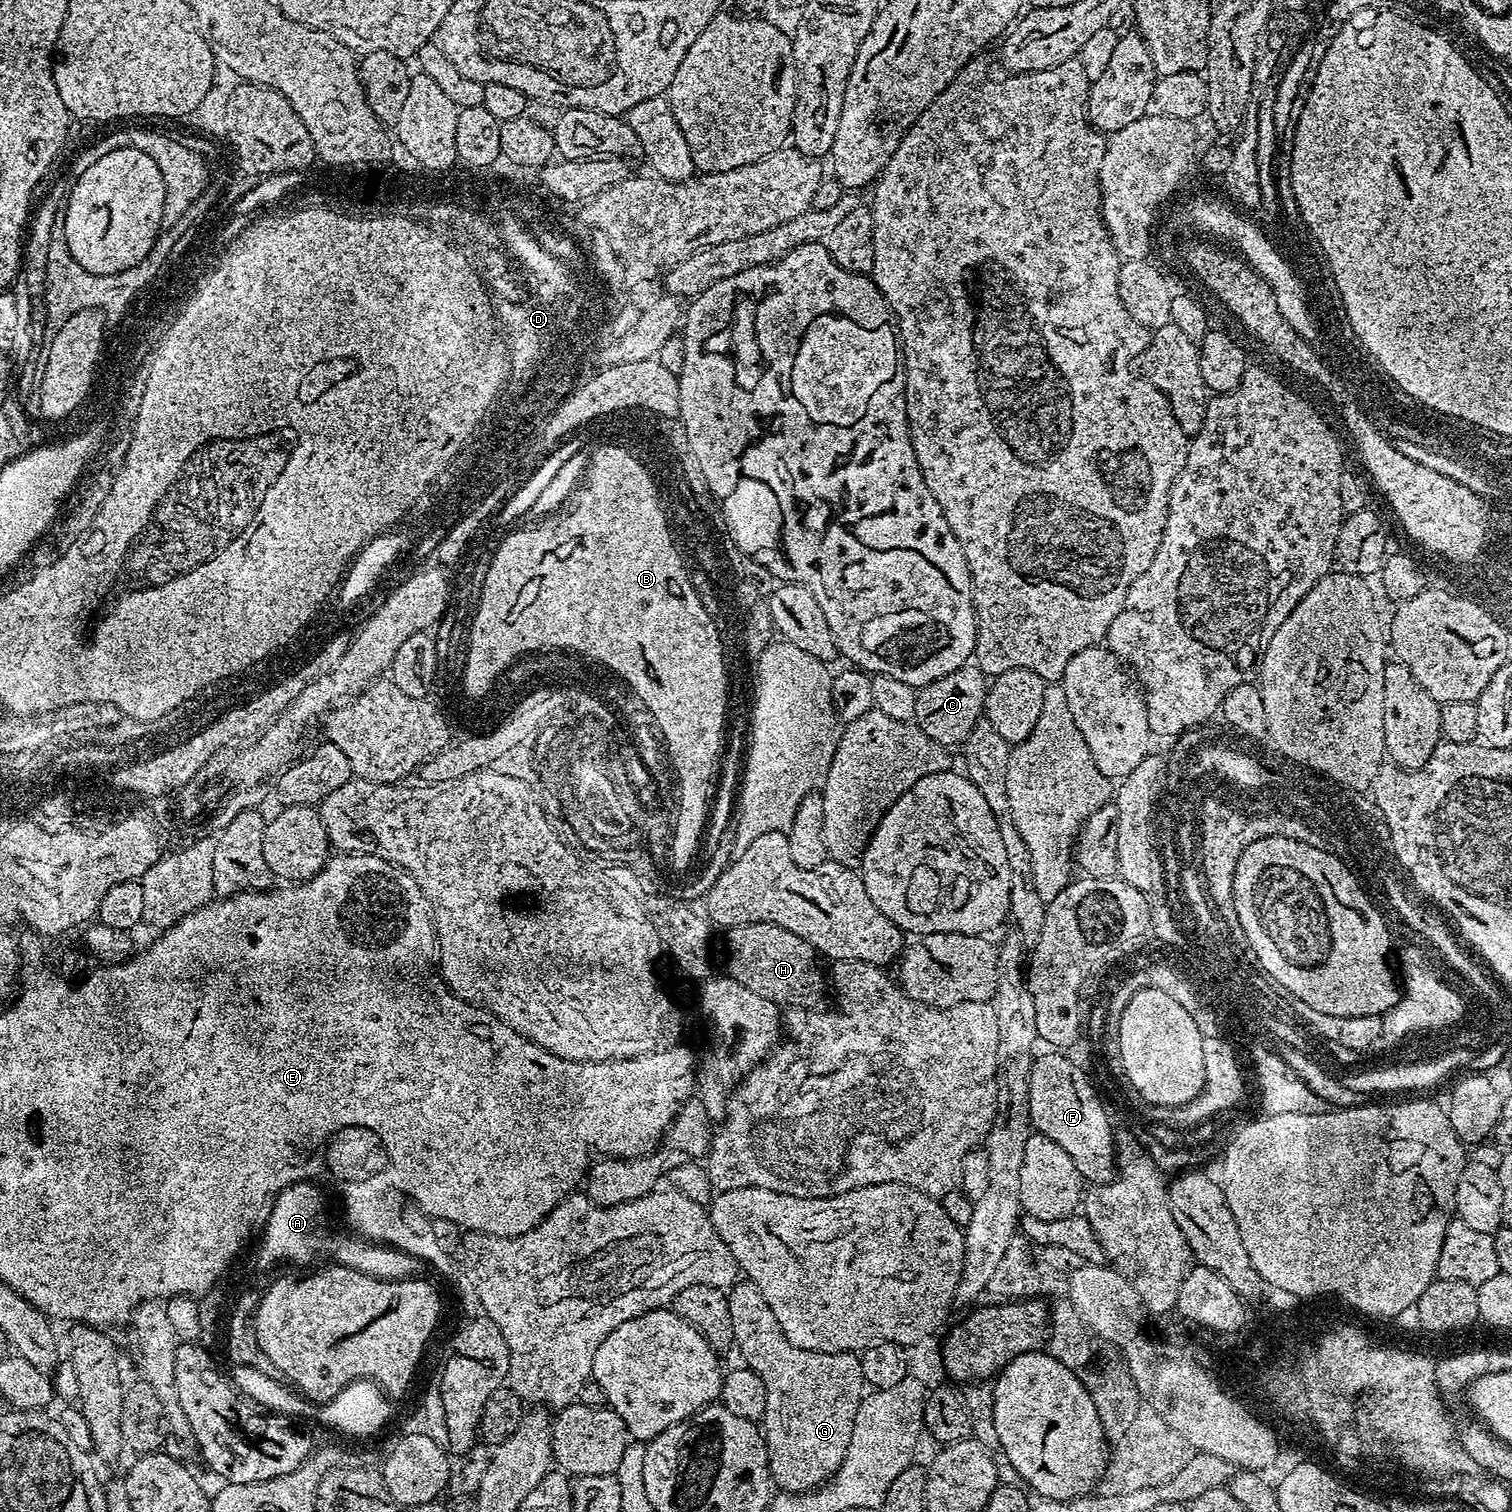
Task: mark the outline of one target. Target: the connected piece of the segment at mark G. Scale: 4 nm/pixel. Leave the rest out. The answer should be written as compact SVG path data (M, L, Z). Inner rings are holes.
M750 1282L733 1284L727 1289L727 1294L735 1351L740 1351L744 1359L741 1361L753 1368L762 1382L766 1382L766 1410L762 1431L764 1445L768 1448L771 1483L779 1491L789 1494L813 1491L821 1484L827 1484L838 1470L842 1458L846 1458L846 1446L850 1446L850 1434L854 1434L854 1418L858 1414L860 1401L866 1395L859 1355L855 1352L815 1352L794 1346L782 1334L778 1318L774 1318L766 1306L766 1298L762 1298L762 1294Z

